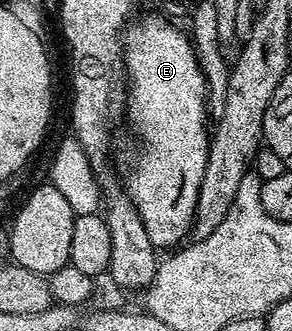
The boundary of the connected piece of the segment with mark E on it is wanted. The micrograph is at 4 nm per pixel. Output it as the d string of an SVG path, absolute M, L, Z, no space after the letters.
M146 16L139 24L134 22L127 27L124 72L128 77L128 107L124 116L127 121L130 119L142 143L138 161L126 176L124 191L136 206L155 249L174 250L191 235L200 178L204 178L204 166L208 162L212 132L208 124L206 128L204 74L196 62L189 35L183 29L181 32L173 28L162 16Z

